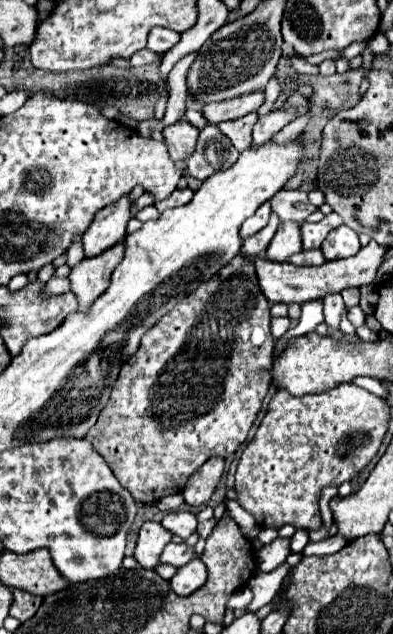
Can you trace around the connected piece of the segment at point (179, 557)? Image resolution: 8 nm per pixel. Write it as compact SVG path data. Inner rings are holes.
M169 543L161 553L161 563L173 565L173 567L183 567L191 559L195 559L195 553L185 543Z

